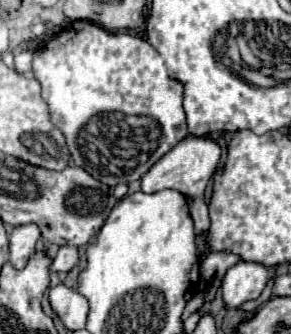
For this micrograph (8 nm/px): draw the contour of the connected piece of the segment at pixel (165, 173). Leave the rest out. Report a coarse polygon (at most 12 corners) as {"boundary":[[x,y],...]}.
{"boundary":[[187,135],[141,179],[141,191],[193,199],[195,235],[209,229],[205,187],[221,159],[211,135]]}

